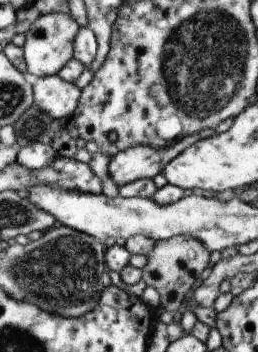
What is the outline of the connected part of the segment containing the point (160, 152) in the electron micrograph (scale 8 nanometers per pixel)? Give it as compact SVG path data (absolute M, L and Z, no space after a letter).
M202 130L172 142L170 147L156 149L150 146L134 146L113 155L108 162L107 174L114 185L126 185L134 179L146 179L160 174L173 157L176 157L185 147L200 138L214 135L214 130Z

